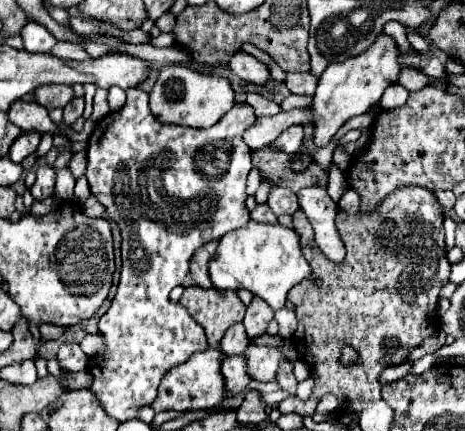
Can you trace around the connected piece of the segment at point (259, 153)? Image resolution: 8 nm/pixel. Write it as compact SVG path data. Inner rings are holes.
M261 148L251 152L251 162L261 170L261 180L267 180L271 186L289 186L291 190L299 190L303 186L313 186L313 184L325 184L327 174L315 166L309 166L309 170L301 174L293 174L289 170L289 158L291 154L281 154L279 150L271 148Z

